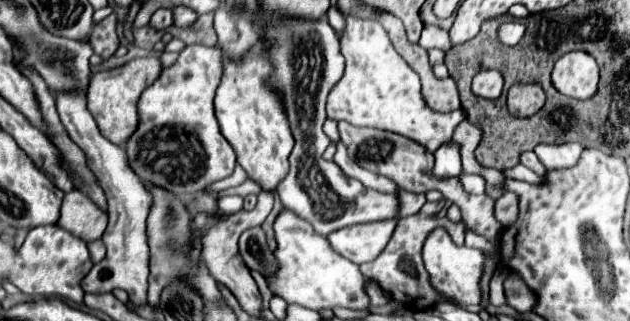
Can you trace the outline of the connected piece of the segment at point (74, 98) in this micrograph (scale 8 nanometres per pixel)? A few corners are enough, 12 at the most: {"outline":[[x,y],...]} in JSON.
{"outline":[[59,91],[57,113],[99,179],[107,257],[87,293],[127,291],[147,305],[151,191],[125,149],[107,141],[81,91]]}

